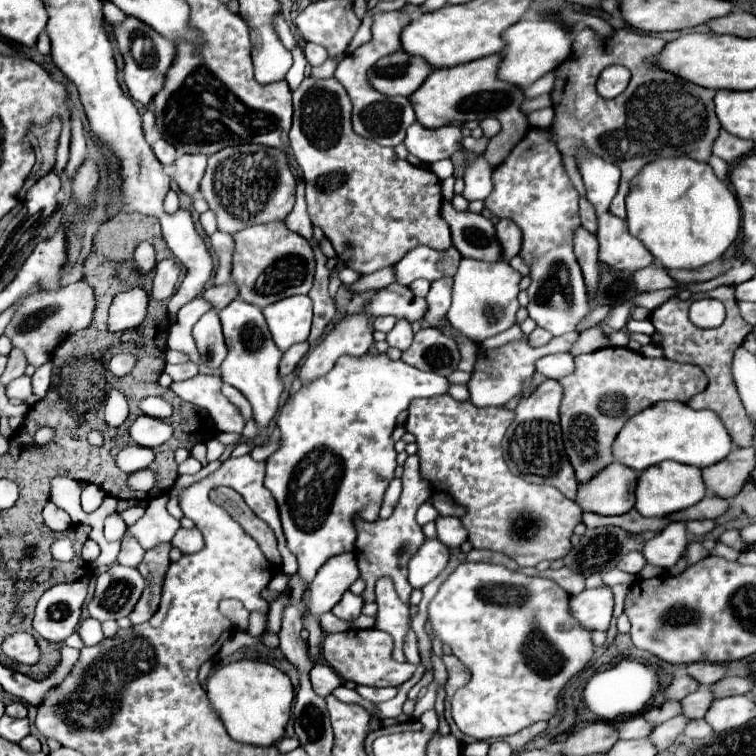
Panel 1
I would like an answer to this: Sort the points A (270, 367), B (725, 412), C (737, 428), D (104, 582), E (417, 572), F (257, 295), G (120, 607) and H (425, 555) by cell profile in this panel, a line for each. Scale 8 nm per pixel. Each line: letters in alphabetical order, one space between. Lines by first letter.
A
B C
D G
E H
F

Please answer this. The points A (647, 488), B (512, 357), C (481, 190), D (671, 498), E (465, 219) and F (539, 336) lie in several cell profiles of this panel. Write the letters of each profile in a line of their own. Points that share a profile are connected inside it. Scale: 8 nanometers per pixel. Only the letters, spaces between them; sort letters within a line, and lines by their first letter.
A D
B
C
E
F

